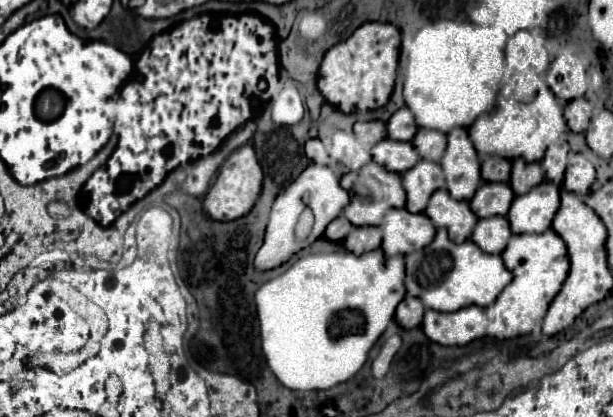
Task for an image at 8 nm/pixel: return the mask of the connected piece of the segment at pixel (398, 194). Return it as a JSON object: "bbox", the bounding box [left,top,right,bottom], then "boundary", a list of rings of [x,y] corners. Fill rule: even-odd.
{"bbox":[341,170,405,226],"boundary":[[[359,170],[351,172],[341,180],[343,188],[351,192],[351,204],[345,208],[347,220],[353,226],[379,226],[383,224],[385,212],[389,208],[405,206],[405,188],[401,184],[401,176],[397,172],[377,172],[377,170]]]}

